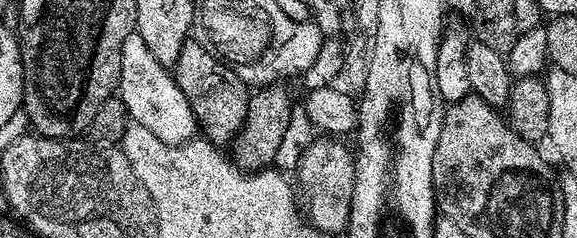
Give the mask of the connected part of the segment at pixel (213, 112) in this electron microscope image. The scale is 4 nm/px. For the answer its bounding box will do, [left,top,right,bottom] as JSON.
[172,40,251,148]

